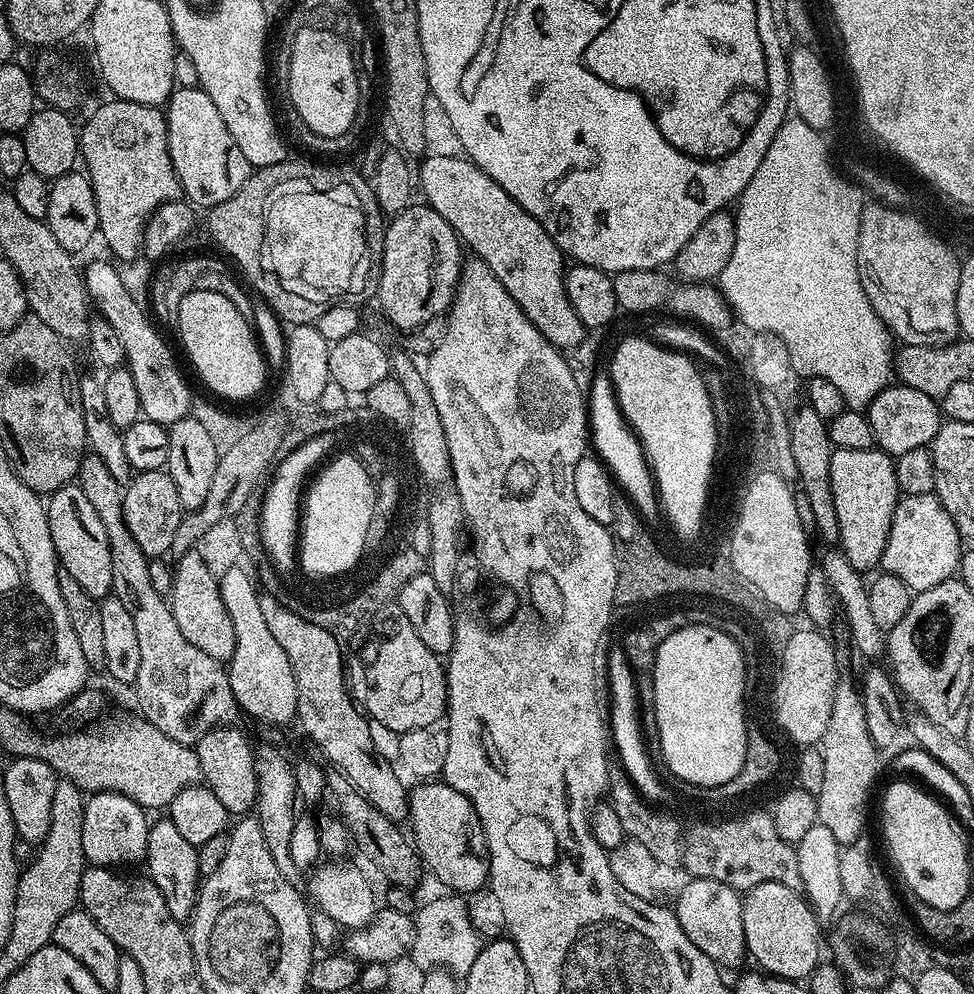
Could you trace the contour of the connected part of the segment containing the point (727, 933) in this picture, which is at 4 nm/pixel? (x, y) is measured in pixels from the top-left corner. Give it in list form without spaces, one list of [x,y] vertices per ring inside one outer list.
[[[689,879],[680,897],[674,903],[674,911],[686,938],[702,950],[721,969],[739,969],[746,960],[748,947],[744,941],[742,918],[740,917],[741,893],[717,880]]]

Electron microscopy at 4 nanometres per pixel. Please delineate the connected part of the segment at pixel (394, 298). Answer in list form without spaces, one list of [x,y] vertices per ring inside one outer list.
[[[412,202],[401,212],[393,215],[388,220],[389,224],[384,228],[384,249],[380,252],[380,304],[384,307],[384,312],[388,315],[388,320],[396,328],[401,328],[401,333],[407,334],[413,328],[420,328],[430,318],[447,313],[452,307],[452,299],[456,297],[456,287],[460,281],[460,269],[462,267],[462,259],[460,260],[460,252],[462,253],[462,241],[456,232],[450,226],[450,222],[446,222],[446,218],[442,218],[442,214],[438,214],[433,208],[428,207],[427,203]]]

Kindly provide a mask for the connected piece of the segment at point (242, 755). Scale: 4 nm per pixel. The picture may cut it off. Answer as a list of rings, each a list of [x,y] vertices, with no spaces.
[[[236,726],[211,728],[194,745],[203,783],[214,794],[214,798],[218,798],[222,806],[226,806],[228,813],[236,818],[255,809],[256,795],[260,792],[256,781],[256,752],[248,741],[247,734],[238,729]]]

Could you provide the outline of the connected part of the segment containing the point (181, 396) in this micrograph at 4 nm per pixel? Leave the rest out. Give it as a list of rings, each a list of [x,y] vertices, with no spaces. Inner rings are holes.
[[[96,260],[88,269],[83,269],[84,288],[88,292],[88,299],[94,302],[95,311],[117,331],[118,339],[125,348],[126,367],[134,378],[134,386],[138,386],[138,402],[143,419],[159,420],[171,426],[189,415],[192,392],[188,389],[187,382],[180,377],[176,360],[172,357],[167,342],[160,337],[161,329],[150,319],[146,308],[144,313],[143,306],[128,293],[119,270],[115,268],[117,265],[112,264]]]

